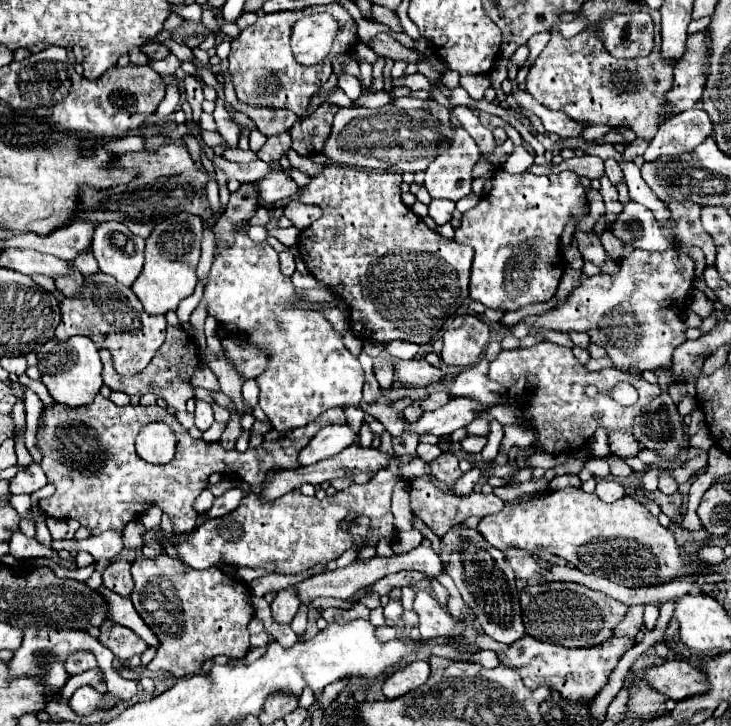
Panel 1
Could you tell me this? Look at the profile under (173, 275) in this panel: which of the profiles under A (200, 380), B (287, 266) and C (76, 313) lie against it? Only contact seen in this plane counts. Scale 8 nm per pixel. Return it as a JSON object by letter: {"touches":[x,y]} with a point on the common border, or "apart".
{"A":"apart","B":"apart","C":{"touches":[142,304]}}

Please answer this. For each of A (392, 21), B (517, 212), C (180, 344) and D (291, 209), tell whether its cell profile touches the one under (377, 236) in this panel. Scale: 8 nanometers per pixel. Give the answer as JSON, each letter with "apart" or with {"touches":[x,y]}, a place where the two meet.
{"A":"apart","B":{"touches":[470,264]},"C":"apart","D":{"touches":[311,204]}}

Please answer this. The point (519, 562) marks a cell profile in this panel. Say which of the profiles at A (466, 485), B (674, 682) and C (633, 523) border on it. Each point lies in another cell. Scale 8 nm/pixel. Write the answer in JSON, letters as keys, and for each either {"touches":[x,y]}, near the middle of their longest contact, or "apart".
{"A":"apart","B":"apart","C":{"touches":[521,550]}}

